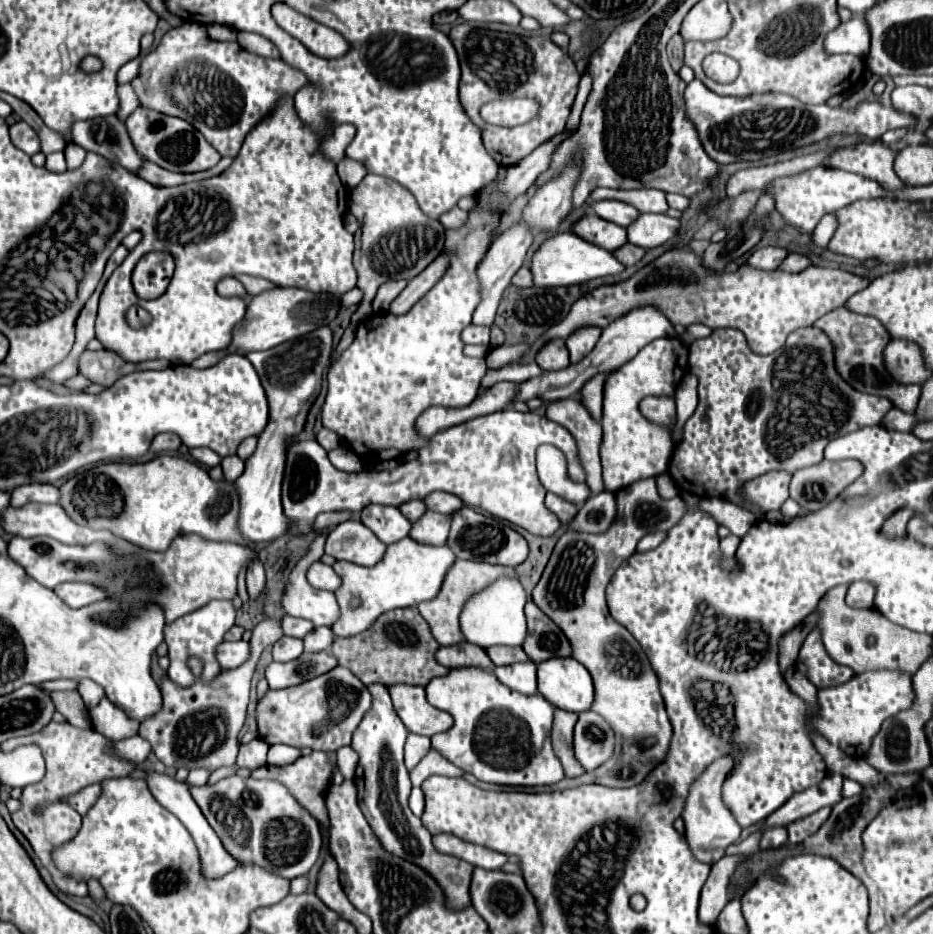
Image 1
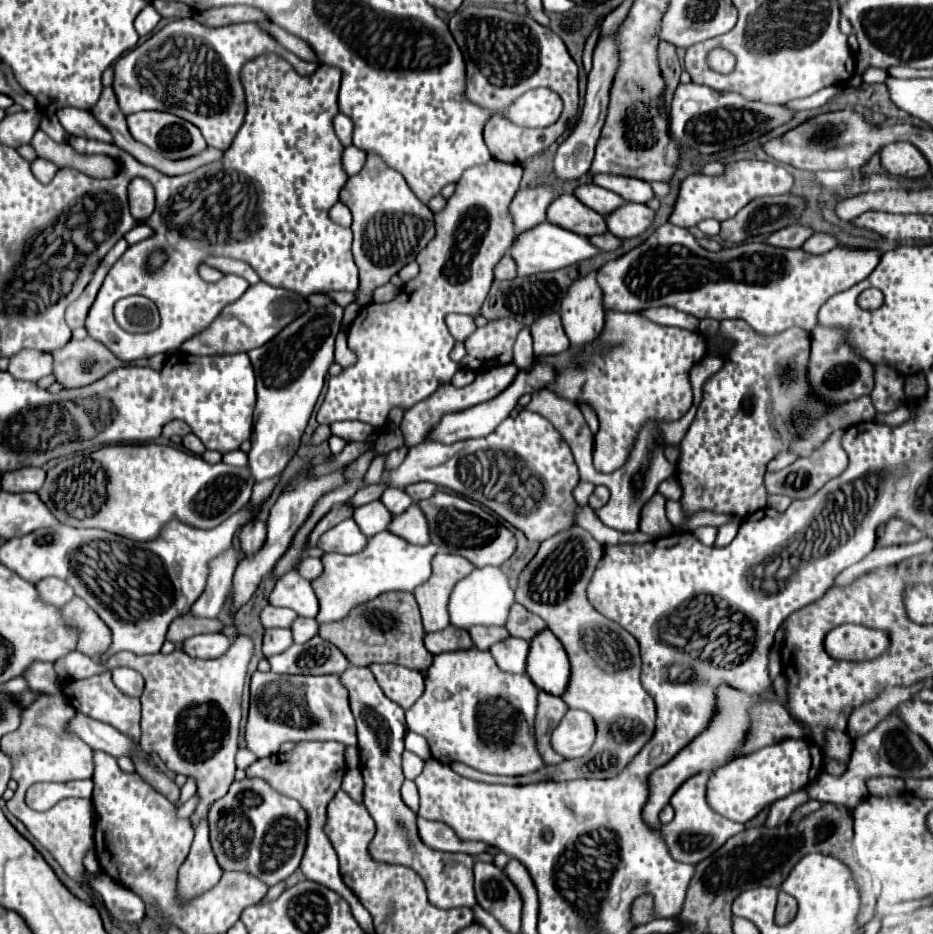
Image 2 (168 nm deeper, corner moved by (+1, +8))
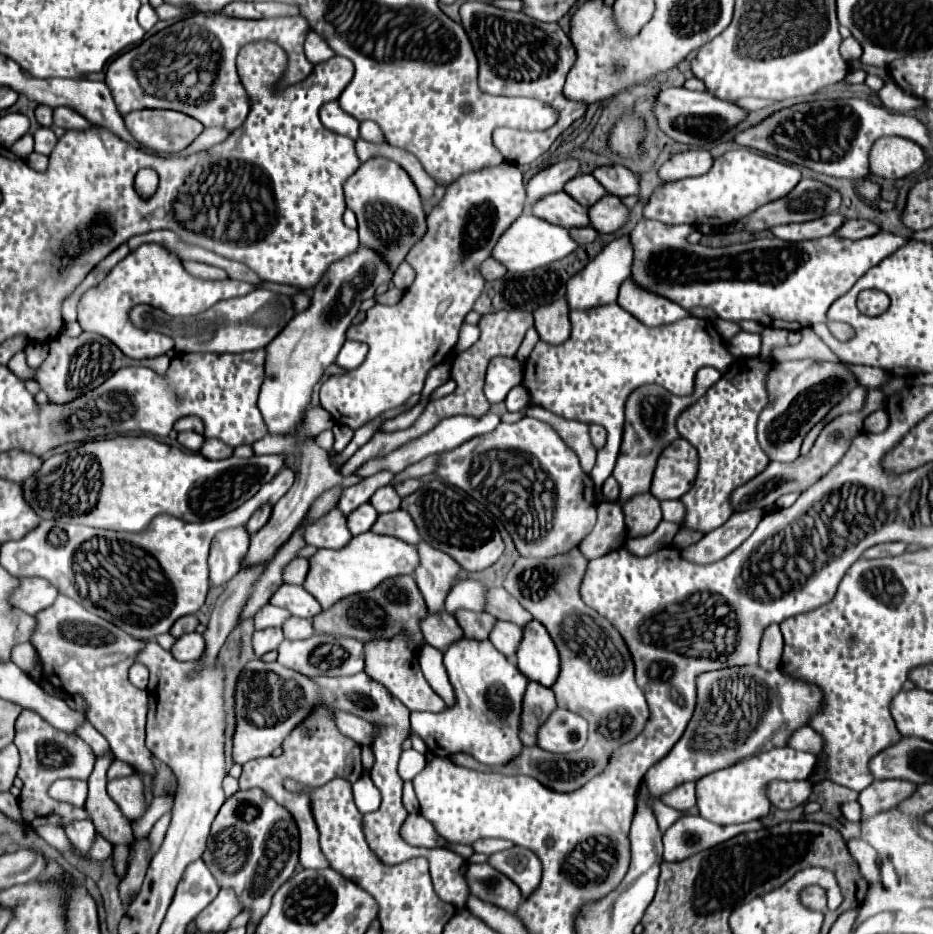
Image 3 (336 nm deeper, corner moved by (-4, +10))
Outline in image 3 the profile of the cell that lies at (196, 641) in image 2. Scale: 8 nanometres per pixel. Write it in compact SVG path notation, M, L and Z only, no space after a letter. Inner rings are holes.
M199 633L181 635L171 647L171 655L175 655L175 659L179 661L195 661L203 655L203 651L205 651L205 641Z

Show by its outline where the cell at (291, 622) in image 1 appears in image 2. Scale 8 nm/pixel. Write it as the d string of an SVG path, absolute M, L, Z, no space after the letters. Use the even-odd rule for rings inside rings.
M266 605L266 609L262 611L260 617L262 617L264 627L290 627L298 619L298 613L294 613L292 609L286 609L286 607Z

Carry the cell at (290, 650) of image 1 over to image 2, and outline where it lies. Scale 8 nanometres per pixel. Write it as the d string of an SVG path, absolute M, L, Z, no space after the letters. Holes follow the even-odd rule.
M266 629L264 631L264 645L262 651L266 657L282 653L286 647L290 647L292 641L292 633L290 629Z

